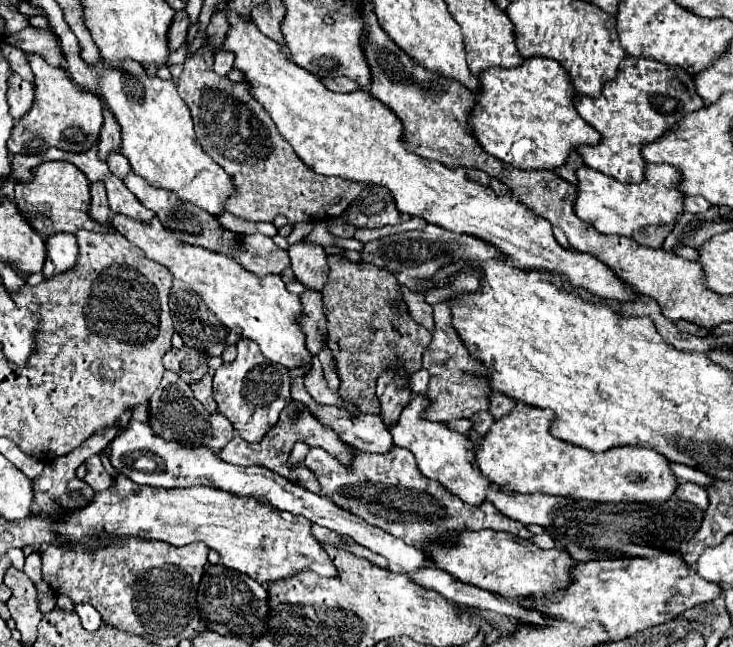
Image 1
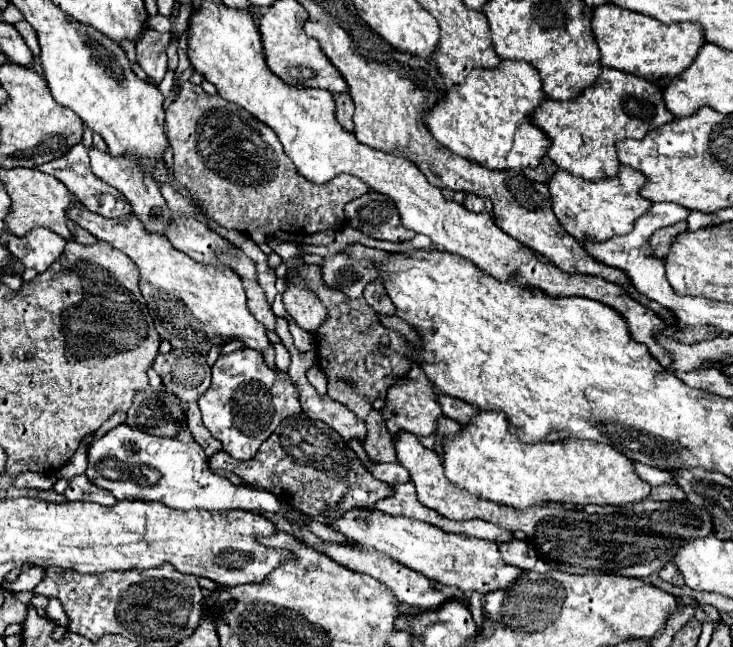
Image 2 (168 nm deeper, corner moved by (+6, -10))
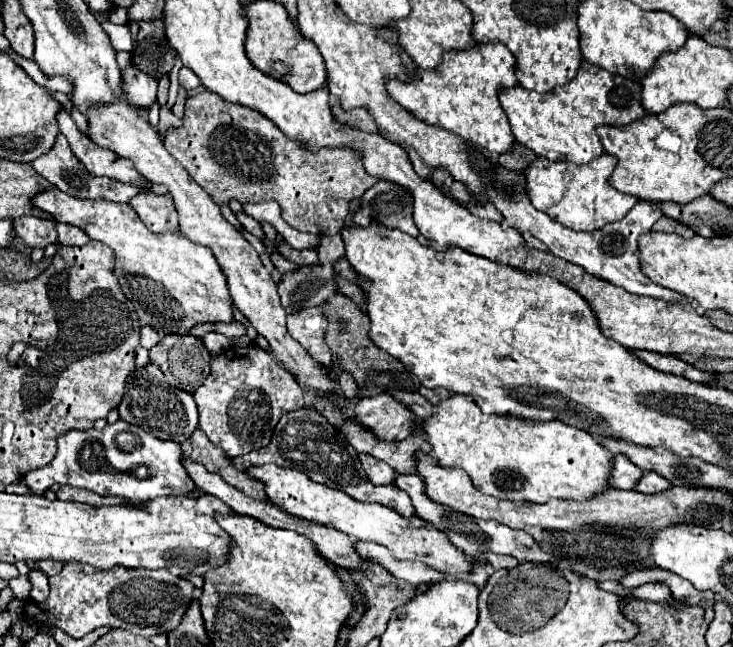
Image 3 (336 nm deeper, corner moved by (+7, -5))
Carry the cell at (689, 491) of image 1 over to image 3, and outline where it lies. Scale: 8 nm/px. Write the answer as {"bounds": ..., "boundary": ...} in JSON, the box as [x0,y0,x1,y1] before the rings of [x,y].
{"bounds":[635,473,669,493],"boundary":[[[645,473],[643,479],[639,479],[639,485],[635,485],[635,489],[639,493],[659,493],[669,489],[667,481],[663,477],[659,477],[657,473]]]}

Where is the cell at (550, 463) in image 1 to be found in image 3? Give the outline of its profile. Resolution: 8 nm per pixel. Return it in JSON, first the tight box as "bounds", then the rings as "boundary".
{"bounds":[421,395,611,503],"boundary":[[[451,395],[447,401],[441,401],[437,407],[435,407],[435,413],[427,419],[427,421],[421,421],[421,429],[423,433],[427,435],[427,441],[431,443],[433,447],[433,453],[435,453],[435,459],[441,467],[459,467],[463,471],[467,471],[467,475],[471,477],[473,485],[485,493],[485,495],[491,495],[495,499],[509,499],[509,501],[521,501],[521,503],[547,503],[549,499],[589,499],[591,495],[597,495],[605,489],[609,489],[607,485],[607,477],[609,477],[609,471],[611,471],[611,457],[609,451],[605,447],[599,447],[599,443],[587,433],[587,431],[581,431],[577,427],[571,427],[567,423],[559,423],[559,421],[547,421],[547,423],[523,423],[521,419],[507,419],[503,415],[485,415],[481,413],[481,409],[473,403],[471,397],[467,395]]]}

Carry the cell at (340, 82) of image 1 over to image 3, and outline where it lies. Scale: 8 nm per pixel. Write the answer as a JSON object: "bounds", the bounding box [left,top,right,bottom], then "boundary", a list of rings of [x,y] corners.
{"bounds":[331,97,379,133],"boundary":[[[333,97],[331,101],[331,111],[333,111],[333,117],[343,123],[343,125],[349,125],[353,129],[363,129],[363,131],[371,131],[371,133],[379,133],[379,127],[373,123],[373,117],[365,111],[365,109],[351,109],[351,111],[345,111],[339,101]]]}

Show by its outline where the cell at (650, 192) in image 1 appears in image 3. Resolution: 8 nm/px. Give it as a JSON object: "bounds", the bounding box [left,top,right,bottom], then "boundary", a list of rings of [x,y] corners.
{"bounds":[525,155,637,231],"boundary":[[[613,155],[595,157],[591,163],[575,165],[571,161],[549,161],[537,157],[525,171],[525,191],[533,207],[551,215],[563,227],[573,231],[597,231],[607,223],[623,219],[637,203],[633,195],[625,195],[609,185],[609,175],[615,169]]]}

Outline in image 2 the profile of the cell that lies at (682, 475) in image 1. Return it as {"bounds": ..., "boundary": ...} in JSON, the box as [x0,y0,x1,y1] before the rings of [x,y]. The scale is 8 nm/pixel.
{"bounds":[634,462,676,486],"boundary":[[[634,462],[634,468],[636,468],[638,476],[642,480],[646,480],[650,486],[676,484],[676,482],[672,482],[672,474],[668,470],[660,470],[660,468],[652,468],[652,466],[646,466],[646,464],[636,464],[636,462]]]}

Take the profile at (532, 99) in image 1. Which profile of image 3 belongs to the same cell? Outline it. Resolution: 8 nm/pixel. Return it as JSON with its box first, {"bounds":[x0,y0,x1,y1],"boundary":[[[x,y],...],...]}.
{"bounds":[385,43,515,155],"boundary":[[[477,43],[471,51],[449,51],[435,71],[421,71],[413,81],[405,83],[395,77],[385,83],[389,95],[417,115],[417,119],[481,145],[493,155],[509,151],[515,143],[507,115],[497,99],[501,89],[515,85],[515,59],[501,43]]]}

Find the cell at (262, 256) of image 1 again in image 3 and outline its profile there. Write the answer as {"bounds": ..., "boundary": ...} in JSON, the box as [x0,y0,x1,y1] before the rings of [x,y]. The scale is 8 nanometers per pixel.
{"bounds":[129,191,179,233],"boundary":[[[141,191],[129,203],[139,219],[155,233],[161,231],[179,231],[177,211],[173,207],[173,199],[169,193],[155,195],[153,191]]]}

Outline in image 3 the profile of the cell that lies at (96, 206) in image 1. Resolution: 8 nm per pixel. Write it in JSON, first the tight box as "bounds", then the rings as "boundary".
{"bounds":[57,223,89,245],"boundary":[[[57,223],[57,241],[59,245],[85,245],[89,241],[89,237],[79,231],[79,227],[73,227],[73,225],[65,225],[65,223]]]}

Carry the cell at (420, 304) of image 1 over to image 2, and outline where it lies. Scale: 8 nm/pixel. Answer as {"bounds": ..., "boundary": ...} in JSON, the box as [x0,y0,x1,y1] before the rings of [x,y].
{"bounds":[364,282,396,316],"boundary":[[[370,282],[364,288],[364,298],[368,300],[368,304],[380,312],[382,316],[390,316],[396,314],[396,306],[392,304],[392,300],[388,298],[388,294],[384,292],[384,284],[382,282]]]}

